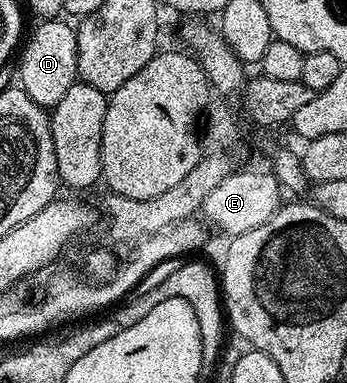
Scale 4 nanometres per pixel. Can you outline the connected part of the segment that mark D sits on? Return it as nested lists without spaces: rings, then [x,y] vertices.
[[[43,19],[31,33],[31,38],[22,46],[19,57],[18,84],[33,99],[33,103],[44,107],[53,107],[61,103],[65,91],[77,83],[77,35],[72,26],[67,26],[63,19]]]

